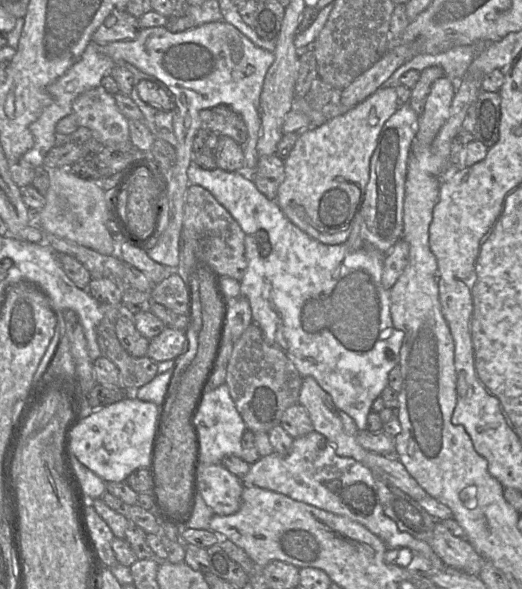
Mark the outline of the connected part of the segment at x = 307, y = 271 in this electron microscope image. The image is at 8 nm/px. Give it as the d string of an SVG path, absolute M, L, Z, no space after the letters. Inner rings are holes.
M191 161L187 170L187 177L189 179L189 184L198 185L207 189L232 215L246 234L245 256L248 267L245 276L240 281L240 296L245 297L250 303L253 323L260 327L264 338L268 343L277 346L282 352L284 352L303 378L313 377L319 386L331 396L334 405L354 420L358 430L365 431L366 420L368 414L371 412L372 403L376 398L381 396L382 391L389 386L388 375L390 371L399 364L400 349L404 339L404 332L395 329L393 326L390 294L389 291L383 287L381 281L386 254L368 246L364 246L356 252L350 252L345 244L326 245L313 239L285 216L275 200L270 200L263 195L257 189L252 178L245 172L228 172L220 168L205 170ZM260 229L267 231L269 235L269 241L266 243L257 242L256 237L253 236L253 234ZM351 374L355 374L359 378L360 385L354 386L351 383Z

